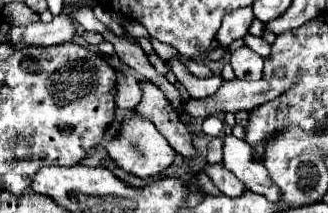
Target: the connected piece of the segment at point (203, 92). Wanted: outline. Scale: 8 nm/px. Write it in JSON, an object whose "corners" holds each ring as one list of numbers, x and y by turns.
{"corners":[[170,59,168,61,172,67,172,73,178,77,178,81,186,87,190,99,202,99,202,97,210,97,216,93,216,89,222,85,220,77,206,77,206,79,198,79,194,77,184,63,180,63,178,59]]}

